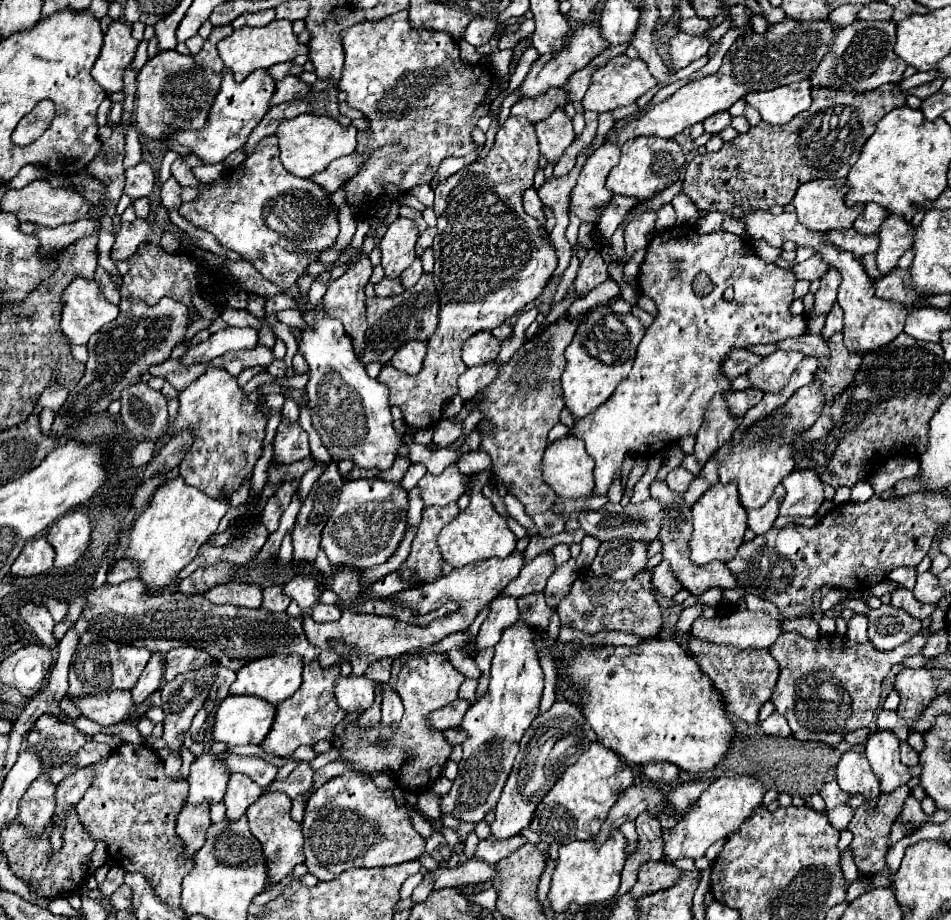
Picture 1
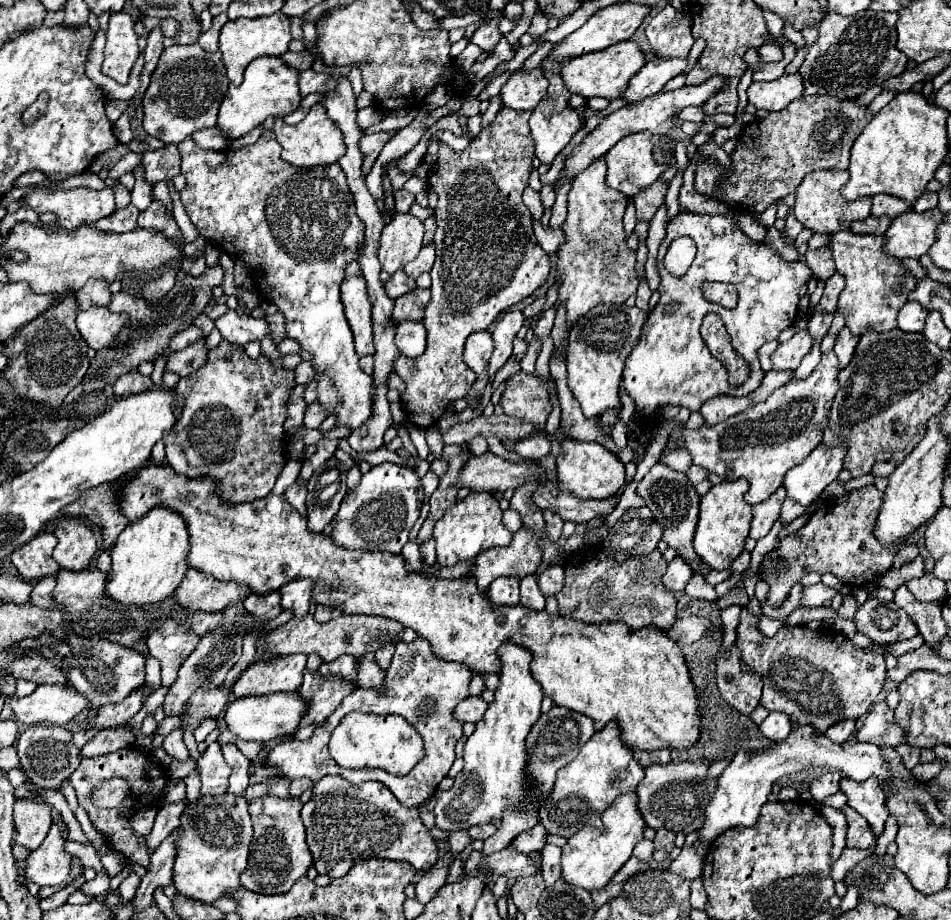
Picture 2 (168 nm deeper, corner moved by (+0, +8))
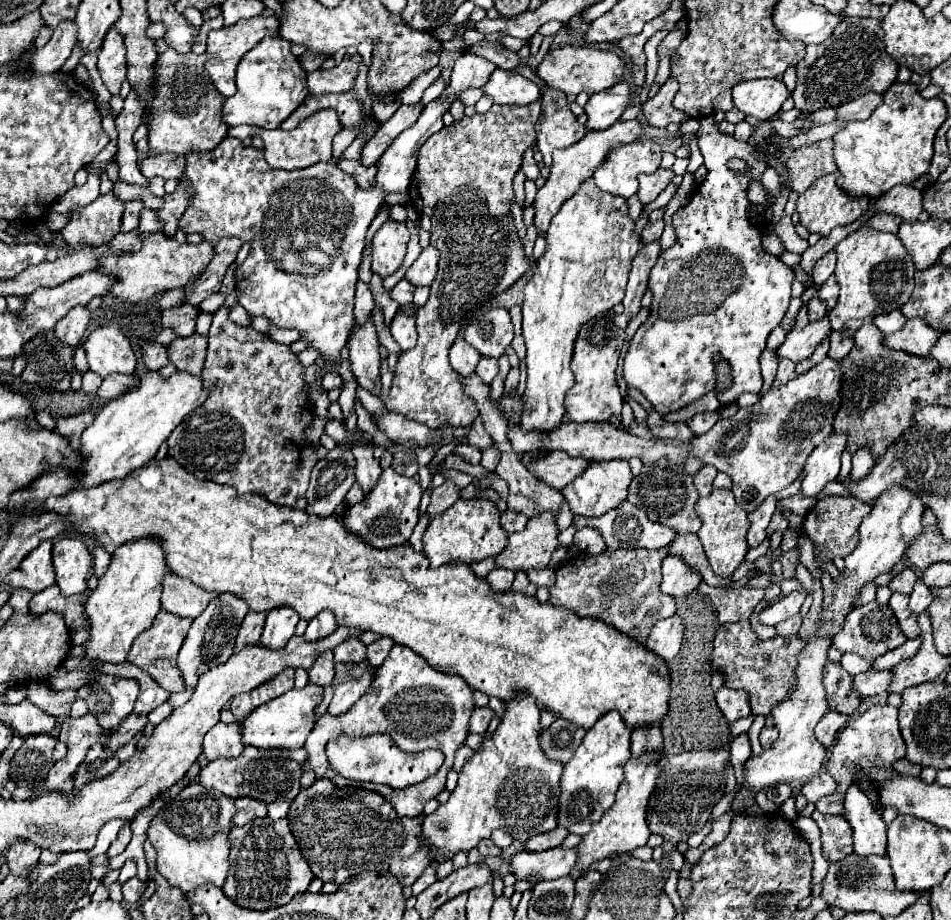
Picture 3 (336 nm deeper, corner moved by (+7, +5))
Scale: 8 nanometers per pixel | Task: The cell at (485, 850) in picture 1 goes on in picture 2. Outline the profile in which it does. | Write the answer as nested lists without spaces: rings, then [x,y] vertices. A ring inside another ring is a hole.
[[[536,824],[532,830],[522,832],[520,836],[516,836],[516,840],[512,840],[510,848],[518,848],[518,852],[522,852],[522,854],[528,854],[532,850],[542,850],[544,842],[546,842],[544,834],[546,834],[544,826]]]

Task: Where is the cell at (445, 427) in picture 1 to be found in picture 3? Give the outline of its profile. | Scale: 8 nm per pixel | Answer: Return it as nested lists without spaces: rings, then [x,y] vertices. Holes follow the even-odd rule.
[[[457,339],[451,349],[449,349],[449,359],[451,359],[451,365],[453,369],[459,373],[459,375],[471,375],[481,359],[479,351],[473,349],[469,343],[465,343],[463,339]]]

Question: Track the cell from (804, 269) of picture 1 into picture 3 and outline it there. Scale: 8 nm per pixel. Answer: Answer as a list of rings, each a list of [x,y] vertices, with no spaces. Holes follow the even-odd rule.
[[[829,251],[827,255],[823,255],[815,267],[813,267],[813,283],[815,285],[823,285],[835,271],[835,261],[837,261],[837,255],[835,251]]]

